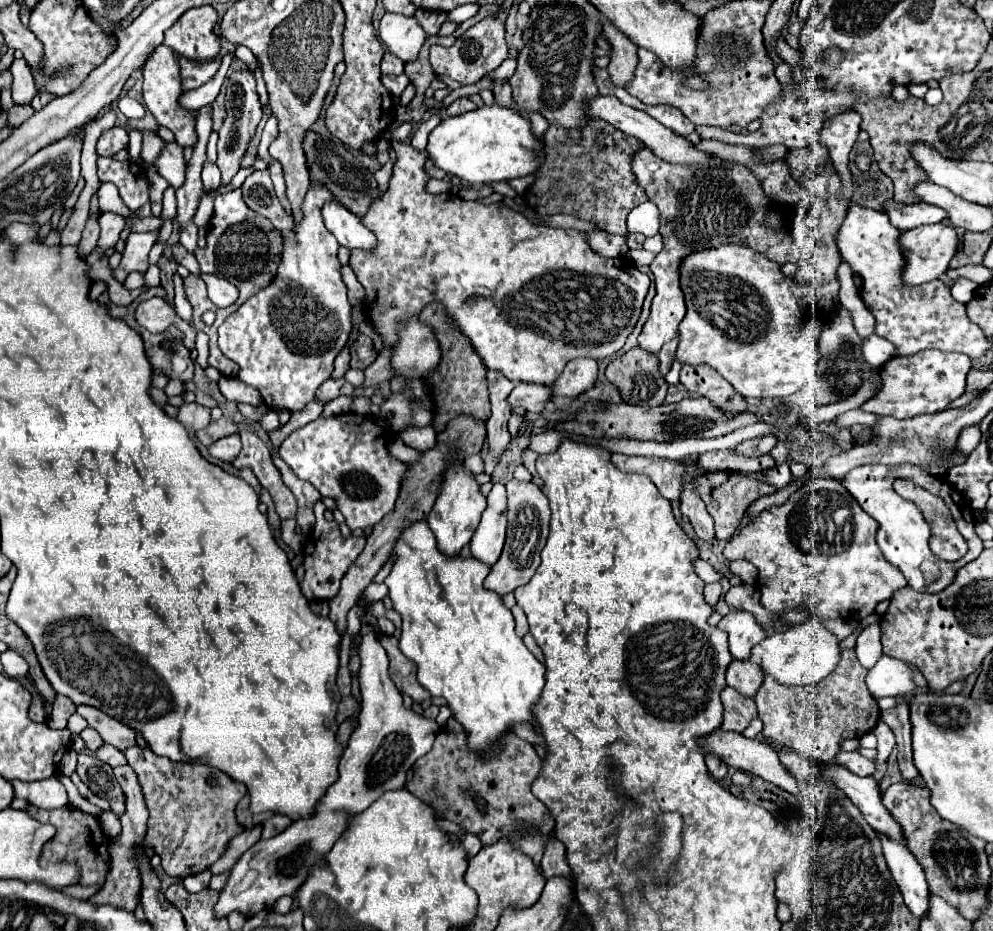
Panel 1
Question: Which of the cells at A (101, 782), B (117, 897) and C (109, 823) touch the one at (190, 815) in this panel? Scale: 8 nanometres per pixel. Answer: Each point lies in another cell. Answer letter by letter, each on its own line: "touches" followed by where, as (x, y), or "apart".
A: apart
B: touches (144, 802)
C: apart

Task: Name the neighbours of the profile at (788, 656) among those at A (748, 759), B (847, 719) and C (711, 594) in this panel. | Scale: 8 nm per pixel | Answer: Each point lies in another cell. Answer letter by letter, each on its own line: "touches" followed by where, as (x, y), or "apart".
A: apart
B: touches (804, 685)
C: apart

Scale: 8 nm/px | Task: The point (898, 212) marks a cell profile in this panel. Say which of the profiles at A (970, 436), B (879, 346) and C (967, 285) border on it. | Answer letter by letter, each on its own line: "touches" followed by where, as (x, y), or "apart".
A: apart
B: apart
C: apart

